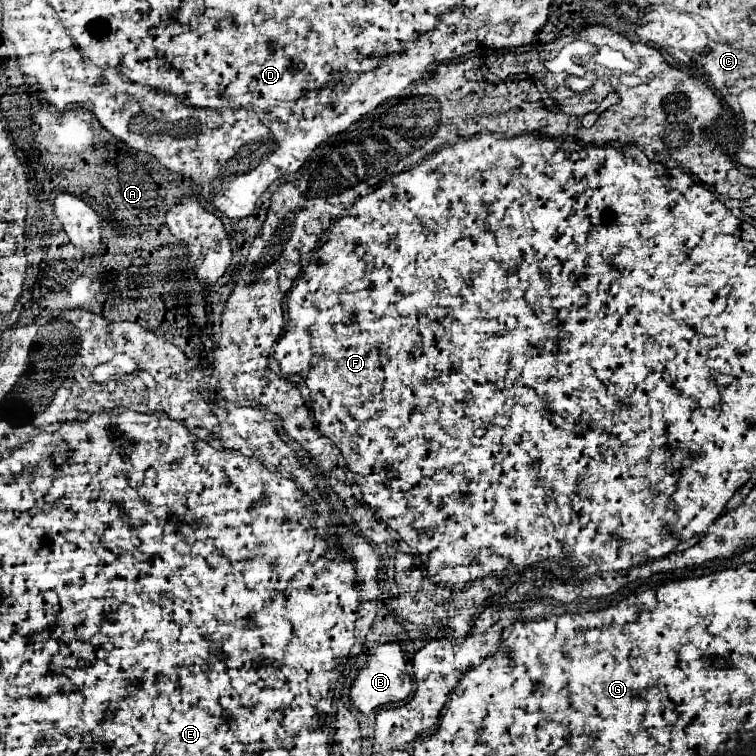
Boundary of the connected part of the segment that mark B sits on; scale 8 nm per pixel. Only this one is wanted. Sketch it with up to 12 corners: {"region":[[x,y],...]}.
{"region":[[398,644],[368,656],[350,688],[362,714],[408,698],[412,680]]}

